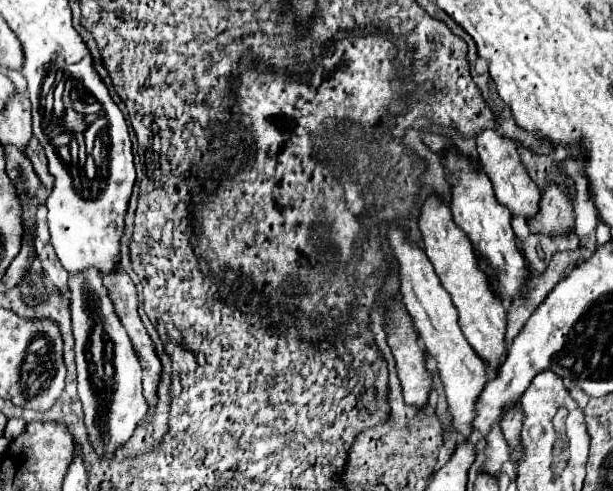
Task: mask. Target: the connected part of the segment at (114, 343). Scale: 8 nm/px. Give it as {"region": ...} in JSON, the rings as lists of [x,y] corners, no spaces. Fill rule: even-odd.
{"region":[[[94,267],[84,269],[80,273],[70,273],[68,287],[72,293],[70,309],[72,309],[72,329],[74,329],[74,339],[76,339],[74,351],[76,351],[76,367],[78,367],[78,395],[84,405],[88,439],[98,455],[112,459],[116,447],[122,447],[130,439],[138,421],[148,411],[148,403],[142,395],[142,365],[138,361],[138,355],[132,347],[132,341],[124,325],[120,323],[114,311],[114,303],[108,297],[108,289],[102,285],[100,273]]]}

